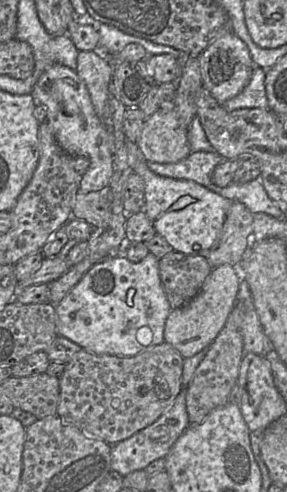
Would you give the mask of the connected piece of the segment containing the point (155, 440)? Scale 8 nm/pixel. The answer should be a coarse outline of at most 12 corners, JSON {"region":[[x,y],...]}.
{"region":[[186,388],[151,425],[111,448],[126,476],[165,458],[190,425]]}

